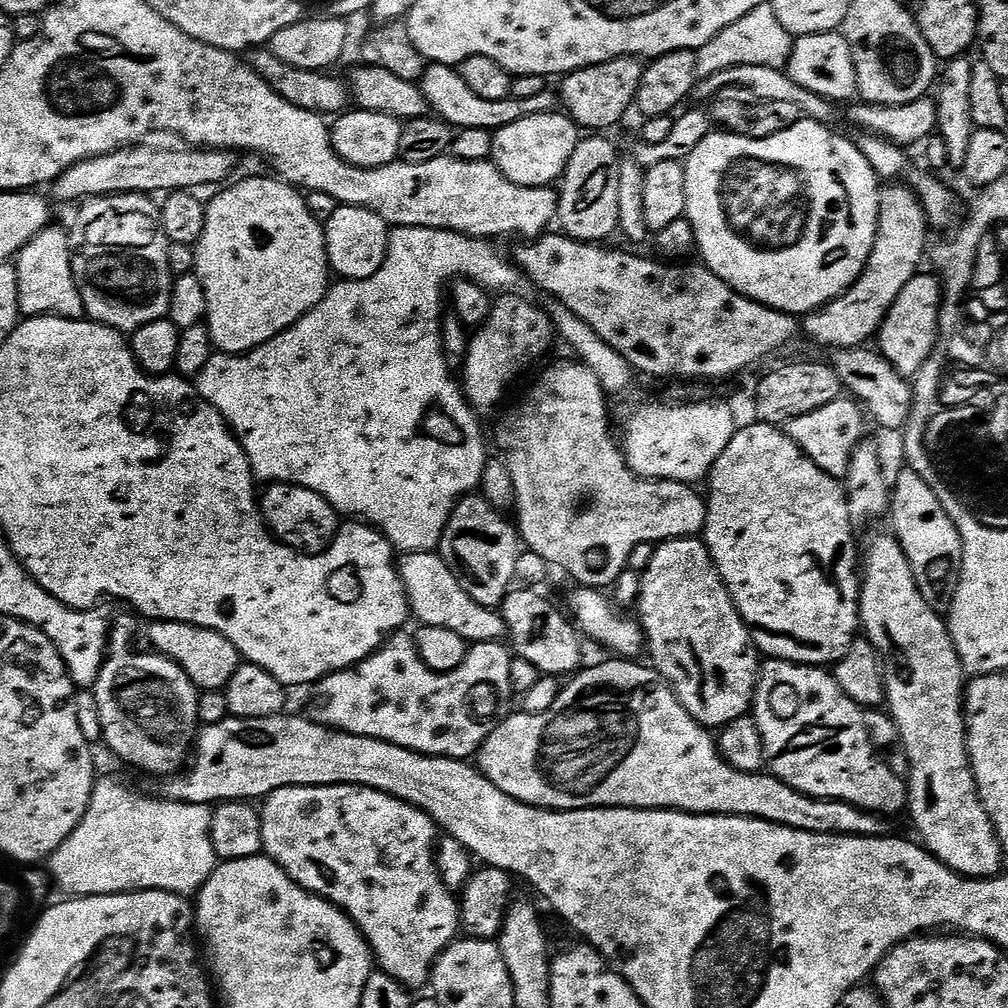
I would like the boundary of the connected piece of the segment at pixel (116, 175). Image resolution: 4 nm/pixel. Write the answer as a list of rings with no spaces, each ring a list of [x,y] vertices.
[[[133,146],[120,148],[105,156],[83,160],[66,170],[50,185],[51,199],[83,202],[90,196],[117,196],[123,192],[167,194],[185,190],[201,190],[207,184],[220,186],[236,168],[237,153],[222,148],[181,147],[181,152],[163,152],[160,148]]]

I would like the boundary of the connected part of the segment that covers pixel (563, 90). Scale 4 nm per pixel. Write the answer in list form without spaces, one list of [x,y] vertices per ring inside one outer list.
[[[617,56],[605,64],[595,64],[568,73],[563,77],[561,84],[564,85],[558,88],[558,96],[567,115],[571,116],[581,129],[608,130],[604,128],[614,127],[627,114],[628,107],[631,109],[635,105],[644,70],[645,65],[637,57]]]

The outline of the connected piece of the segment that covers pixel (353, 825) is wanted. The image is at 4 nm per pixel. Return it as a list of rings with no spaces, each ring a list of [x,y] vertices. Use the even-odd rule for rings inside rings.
[[[339,784],[338,786],[306,786],[305,788],[279,788],[274,790],[263,801],[260,821],[262,822],[262,842],[264,843],[263,855],[269,856],[298,886],[302,886],[315,896],[321,896],[329,900],[334,906],[344,910],[344,913],[352,919],[358,931],[364,935],[364,941],[372,950],[374,964],[381,972],[385,972],[390,978],[394,978],[398,984],[403,984],[409,990],[417,990],[429,983],[432,978],[432,967],[436,965],[436,959],[452,945],[452,941],[461,935],[460,906],[457,897],[442,882],[442,878],[436,869],[436,845],[438,843],[438,829],[432,817],[415,808],[412,804],[402,802],[396,796],[385,792],[379,792],[373,788],[363,788],[353,784]]]

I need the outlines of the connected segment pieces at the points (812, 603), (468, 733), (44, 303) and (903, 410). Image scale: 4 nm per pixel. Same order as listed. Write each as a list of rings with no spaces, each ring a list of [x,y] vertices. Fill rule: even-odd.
[[[751,422],[737,427],[734,438],[730,438],[730,446],[718,454],[718,462],[714,462],[712,471],[706,477],[706,485],[712,493],[707,493],[708,517],[702,533],[702,539],[708,545],[708,552],[716,569],[728,587],[730,598],[738,610],[738,614],[748,625],[752,633],[752,641],[765,657],[774,660],[788,660],[792,664],[811,664],[813,666],[832,666],[841,660],[850,650],[850,646],[858,639],[861,631],[860,622],[860,590],[861,577],[858,575],[858,548],[856,552],[856,536],[848,494],[845,485],[837,477],[823,472],[817,464],[809,458],[800,447],[788,437],[783,427],[774,424]]]
[[[404,630],[397,631],[372,656],[318,681],[311,689],[311,719],[318,724],[325,724],[327,728],[335,728],[337,732],[378,738],[382,742],[390,742],[427,756],[445,756],[463,761],[475,757],[484,745],[484,739],[513,711],[514,693],[510,682],[513,653],[500,642],[474,644],[469,647],[462,666],[449,672],[435,672],[426,666],[426,662],[422,662],[415,639],[406,633]]]
[[[57,226],[43,228],[21,252],[14,257],[16,273],[18,274],[18,306],[21,317],[29,316],[61,316],[67,320],[85,319],[84,307],[82,306],[82,294],[78,294],[78,286],[74,282],[72,273],[72,242],[67,231],[64,232]]]
[[[871,347],[837,348],[831,353],[830,363],[844,384],[847,395],[855,398],[866,409],[867,415],[876,419],[880,428],[899,433],[911,416],[913,385],[890,361]]]

